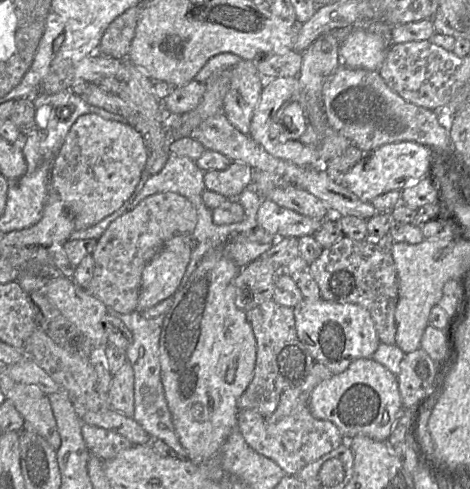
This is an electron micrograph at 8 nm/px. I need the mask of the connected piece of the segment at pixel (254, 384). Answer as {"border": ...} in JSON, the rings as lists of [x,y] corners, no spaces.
{"border":[[[268,300],[245,312],[256,339],[256,361],[253,378],[238,400],[238,409],[253,409],[269,416],[285,390],[303,383],[315,360],[297,337],[293,308]]]}

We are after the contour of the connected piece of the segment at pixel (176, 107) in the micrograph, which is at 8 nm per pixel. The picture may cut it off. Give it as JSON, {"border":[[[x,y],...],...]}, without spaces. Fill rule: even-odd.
{"border":[[[194,79],[184,86],[175,87],[162,101],[164,112],[177,116],[195,109],[202,100],[205,88],[205,83]]]}

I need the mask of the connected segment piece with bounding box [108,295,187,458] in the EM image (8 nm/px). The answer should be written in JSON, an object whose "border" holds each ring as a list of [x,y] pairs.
{"border":[[[174,295],[159,302],[143,312],[136,309],[127,314],[116,313],[108,308],[108,314],[119,318],[132,334],[132,340],[126,349],[127,362],[134,371],[134,415],[135,421],[149,434],[151,439],[160,439],[170,446],[178,457],[187,458],[175,431],[172,416],[168,408],[161,380],[159,360],[159,339],[164,316],[171,308]]]}

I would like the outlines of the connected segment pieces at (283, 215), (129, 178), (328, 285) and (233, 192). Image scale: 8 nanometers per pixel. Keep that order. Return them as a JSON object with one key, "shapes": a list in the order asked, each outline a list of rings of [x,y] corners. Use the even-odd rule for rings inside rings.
{"shapes":[[[[262,199],[257,210],[258,225],[274,237],[313,236],[323,220],[301,215],[270,199]]],[[[95,113],[81,115],[69,130],[50,172],[50,186],[71,215],[76,230],[89,228],[118,210],[132,196],[145,168],[149,149],[129,123],[106,120]]],[[[389,233],[377,243],[342,236],[333,245],[323,248],[321,255],[309,264],[321,298],[335,303],[357,304],[367,309],[380,342],[388,345],[395,344],[394,315],[398,301],[398,280],[391,252],[393,243]]],[[[231,161],[224,170],[204,172],[203,182],[207,190],[219,193],[229,199],[236,199],[252,181],[252,168],[239,161]]]]}

